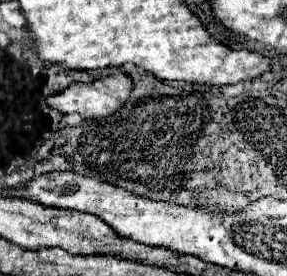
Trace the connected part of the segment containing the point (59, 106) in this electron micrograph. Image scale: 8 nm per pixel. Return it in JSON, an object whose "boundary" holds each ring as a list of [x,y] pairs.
{"boundary":[[[113,71],[111,75],[91,83],[73,83],[65,91],[53,97],[47,97],[47,103],[61,113],[79,113],[83,119],[105,119],[107,115],[115,115],[123,107],[123,103],[131,95],[131,87],[133,87],[133,81],[129,75],[121,71]]]}

